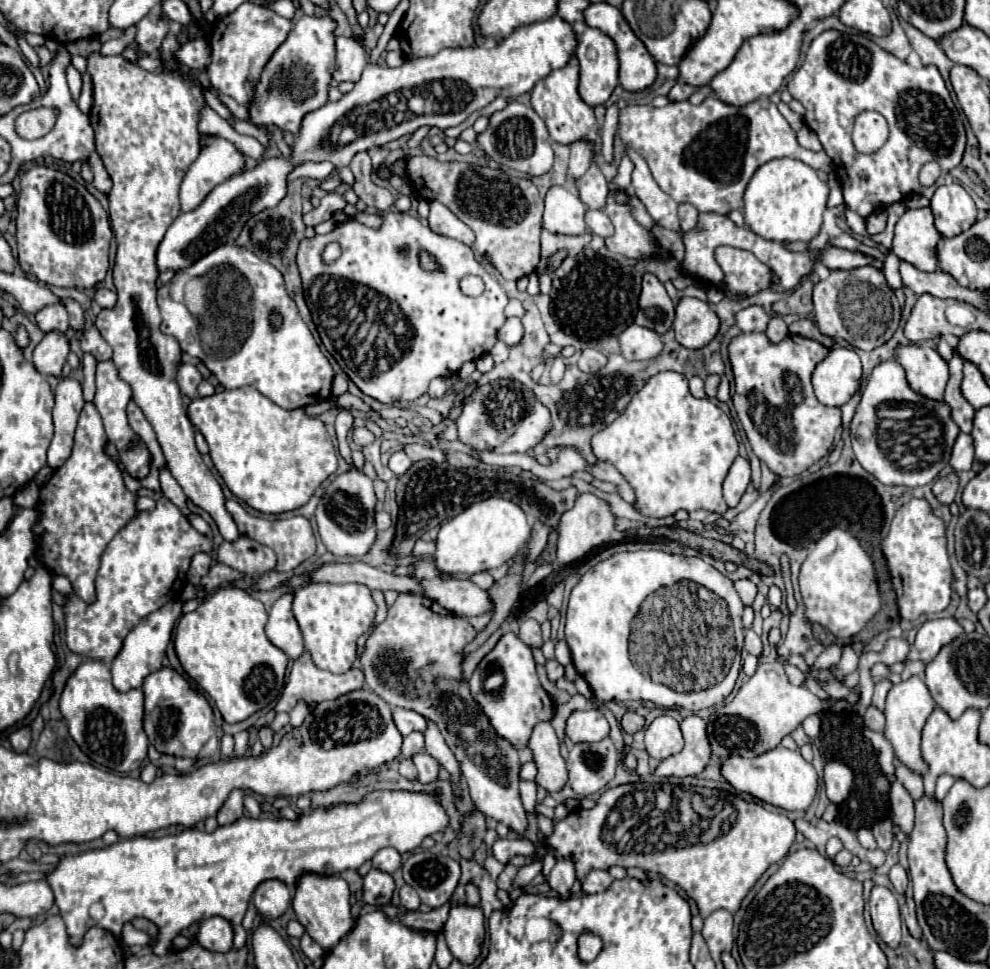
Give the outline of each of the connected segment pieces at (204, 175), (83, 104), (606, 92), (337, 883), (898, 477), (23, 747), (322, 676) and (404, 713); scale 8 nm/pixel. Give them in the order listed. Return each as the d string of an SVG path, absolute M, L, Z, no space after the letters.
M203 136L203 142L205 148L181 184L181 212L195 210L217 184L243 170L243 154L231 142L215 136Z
M85 74L83 76L83 90L81 90L81 98L79 98L79 110L83 114L87 114L91 110L93 104L93 86L91 86L91 76Z
M575 22L575 34L579 38L579 46L577 46L577 60L579 60L579 94L583 98L583 102L587 102L589 106L599 106L605 104L611 96L611 92L615 90L615 86L619 84L619 56L617 56L617 46L615 42L603 34L597 28L587 26L585 22Z
M315 874L301 876L295 888L293 910L297 920L305 926L305 932L319 946L323 946L323 950L331 950L333 946L337 946L355 926L355 918L351 916L349 904L349 886L339 876L315 876Z
M887 360L873 368L851 422L851 442L859 464L879 482L907 488L933 482L949 464L957 434L959 426L955 426L947 404L923 398L911 390L897 360Z
M29 726L13 732L13 734L9 736L9 742L11 742L11 746L13 746L15 752L19 752L19 754L21 754L21 752L27 752L27 748L29 748L29 744L31 744L31 730L29 730Z
M305 652L301 654L295 662L293 662L293 668L291 668L291 674L289 674L289 680L287 680L287 688L283 688L283 694L279 698L279 702L275 704L275 712L291 712L293 706L303 700L307 704L311 702L325 702L325 700L331 700L331 698L339 698L343 694L349 694L351 690L359 690L363 684L363 672L359 668L351 668L347 670L345 674L331 674L327 670L319 670L311 656Z
M393 708L393 722L403 736L411 734L413 730L425 732L425 726L427 726L421 714L415 714L413 710L403 710L403 708Z

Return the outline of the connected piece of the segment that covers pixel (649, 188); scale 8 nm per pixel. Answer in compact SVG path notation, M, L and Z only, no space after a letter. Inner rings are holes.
M627 150L627 156L635 162L635 170L631 176L633 190L635 190L637 198L645 204L645 208L651 214L651 218L655 220L655 224L681 232L679 220L677 220L677 202L659 188L659 184L651 176L647 162L635 150Z

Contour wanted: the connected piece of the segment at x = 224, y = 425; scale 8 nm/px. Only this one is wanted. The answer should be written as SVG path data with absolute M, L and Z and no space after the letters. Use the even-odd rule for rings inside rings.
M251 386L237 390L223 390L207 398L195 398L189 404L187 414L193 426L201 430L201 434L205 436L211 460L219 476L227 484L227 488L257 512L281 514L301 508L321 486L321 482L337 470L335 448L325 430L325 424L319 418L307 416L303 408L283 410Z

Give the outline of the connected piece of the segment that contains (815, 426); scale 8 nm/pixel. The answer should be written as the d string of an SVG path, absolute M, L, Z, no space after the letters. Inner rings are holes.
M739 334L729 342L729 362L735 376L735 394L733 404L737 410L737 418L747 434L747 440L753 448L753 454L767 464L771 472L779 478L783 476L799 476L809 470L817 460L827 456L833 448L835 434L841 428L841 410L833 410L823 406L811 386L811 372L815 366L829 354L829 348L819 344L817 340L789 334L779 344L771 344L765 334Z

